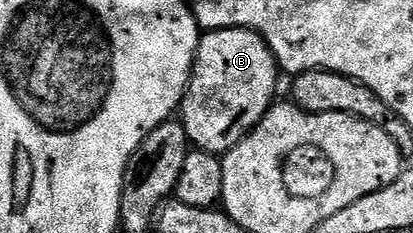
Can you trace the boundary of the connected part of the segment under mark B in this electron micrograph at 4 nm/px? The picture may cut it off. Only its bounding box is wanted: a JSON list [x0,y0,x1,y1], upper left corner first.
[179,29,279,155]

